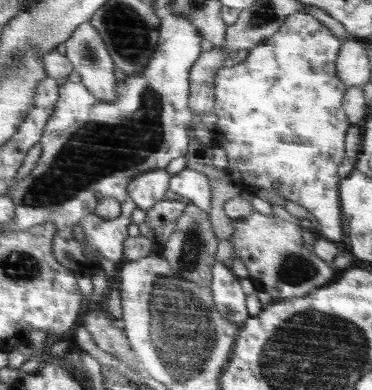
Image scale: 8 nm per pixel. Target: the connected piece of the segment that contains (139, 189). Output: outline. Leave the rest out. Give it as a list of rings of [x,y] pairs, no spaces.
[[[154,169],[134,179],[130,183],[129,191],[139,208],[148,212],[152,205],[164,199],[170,178],[166,169]]]

